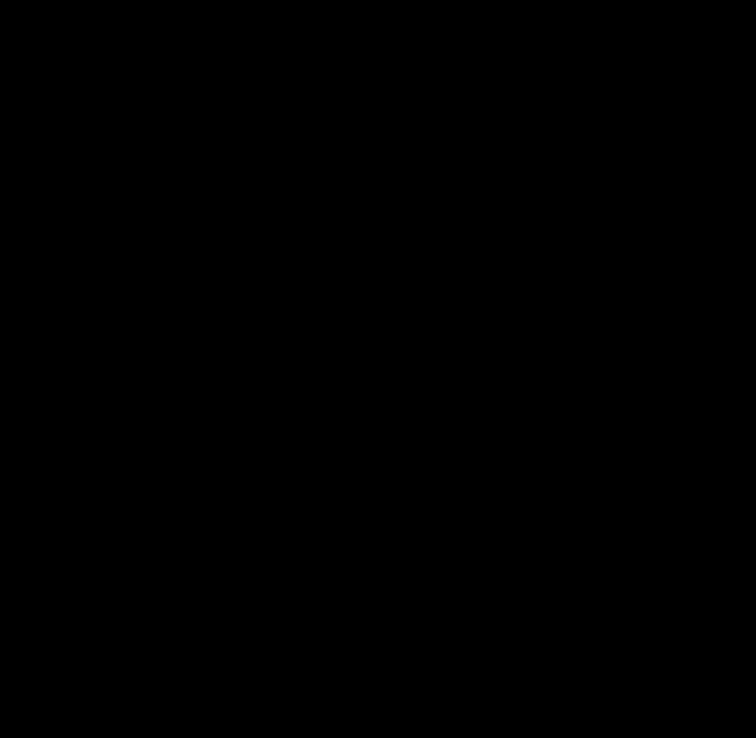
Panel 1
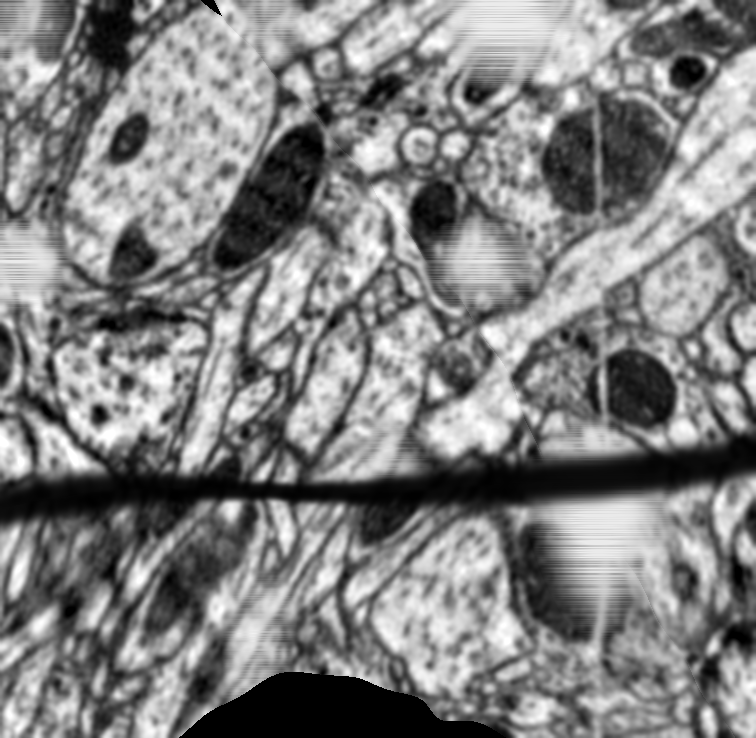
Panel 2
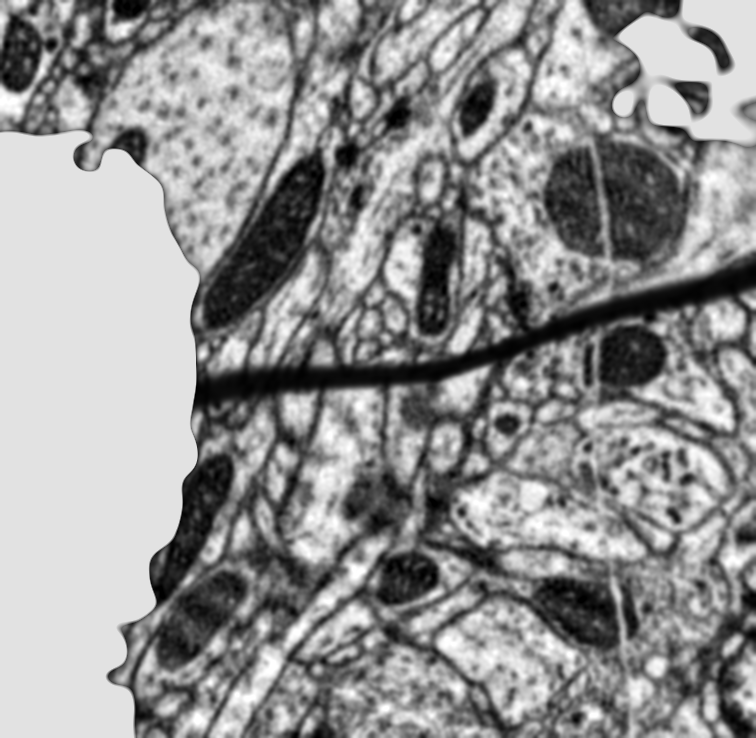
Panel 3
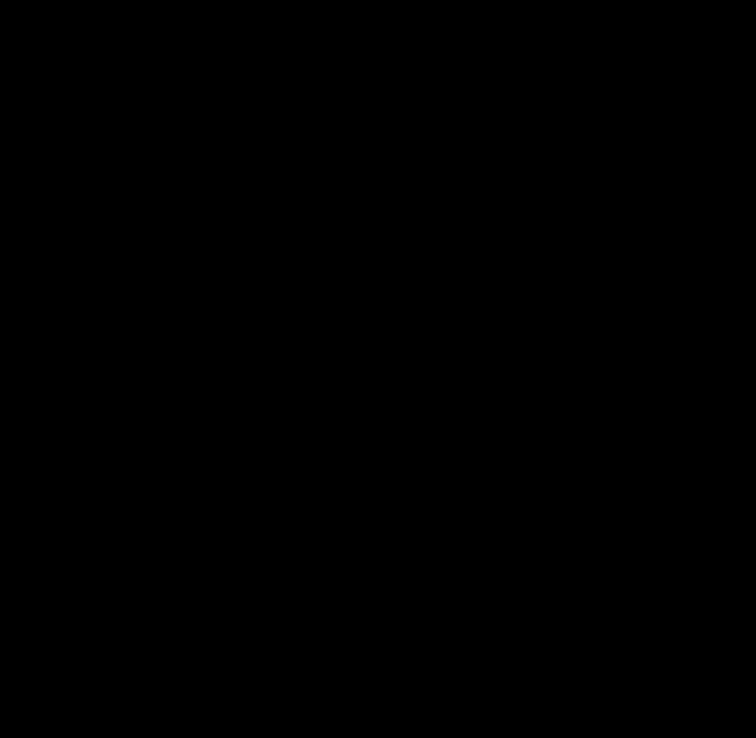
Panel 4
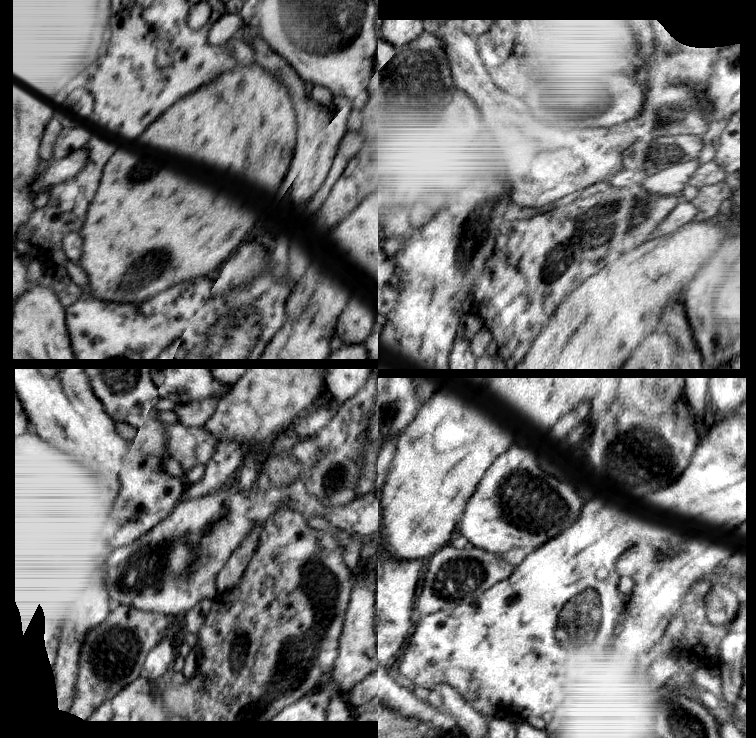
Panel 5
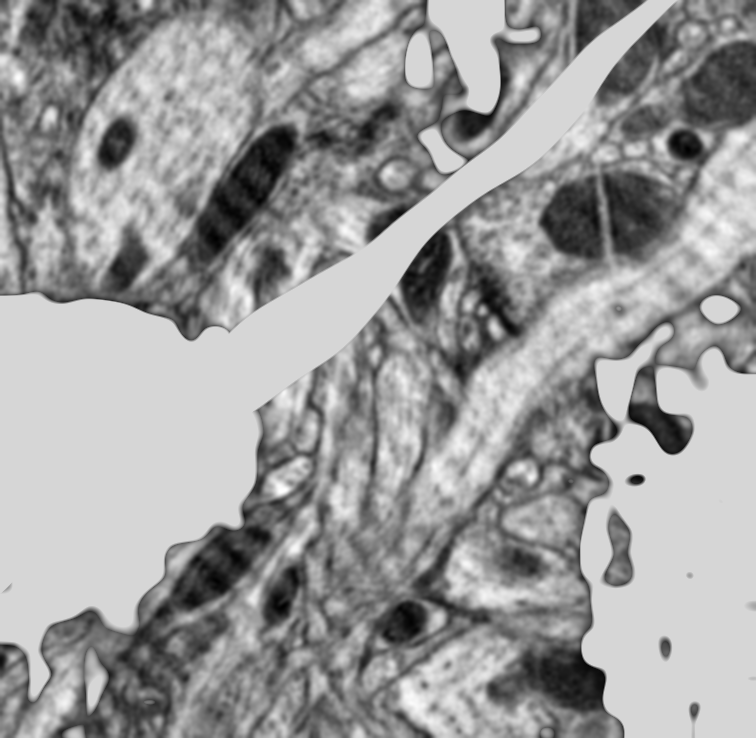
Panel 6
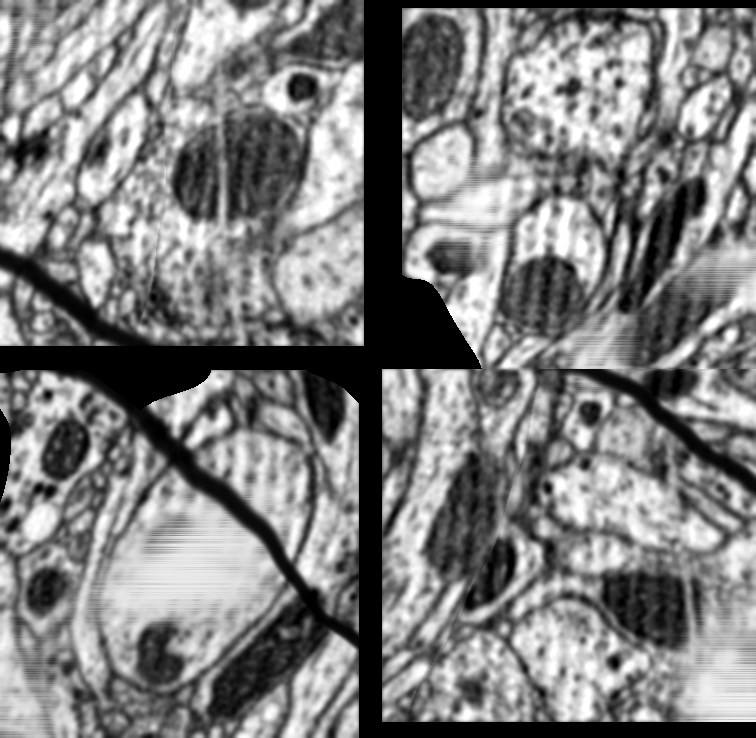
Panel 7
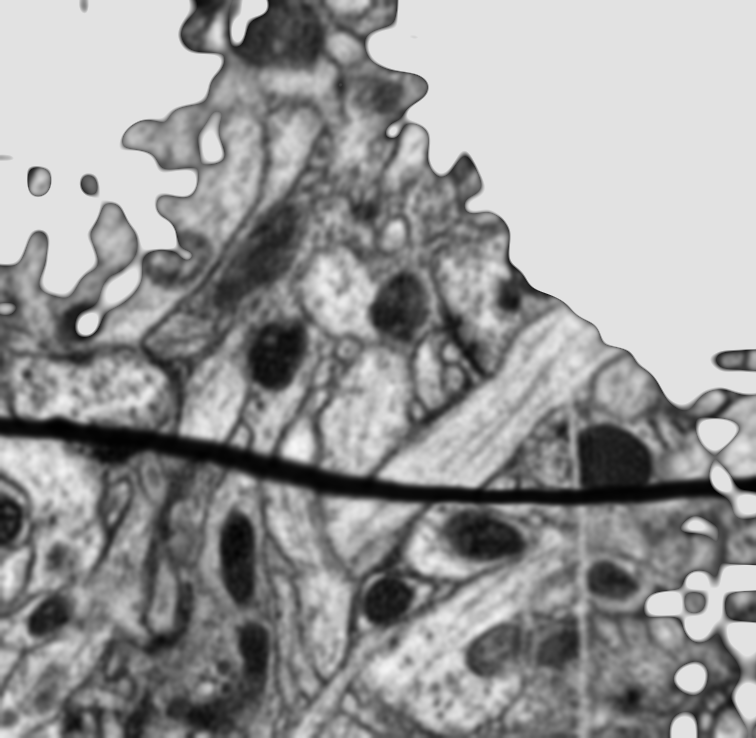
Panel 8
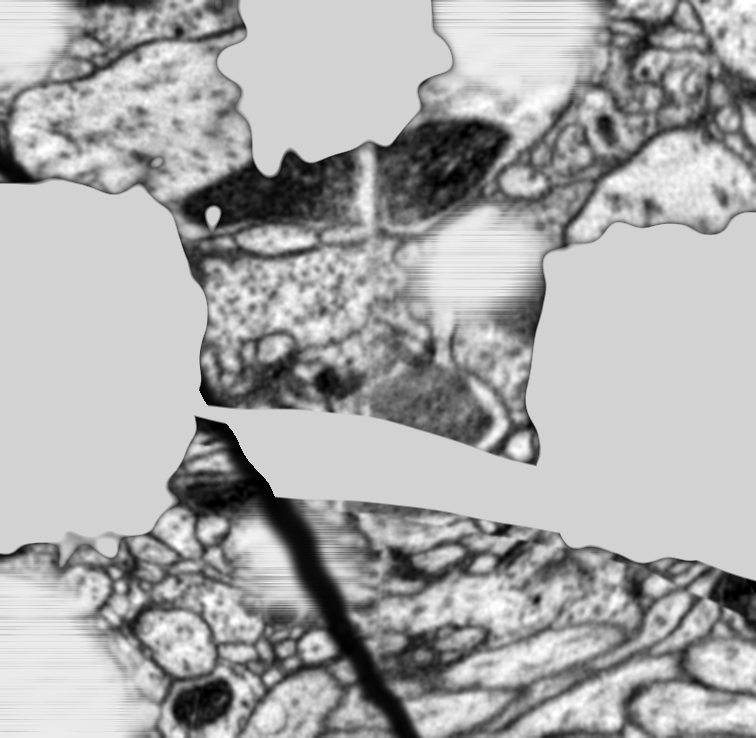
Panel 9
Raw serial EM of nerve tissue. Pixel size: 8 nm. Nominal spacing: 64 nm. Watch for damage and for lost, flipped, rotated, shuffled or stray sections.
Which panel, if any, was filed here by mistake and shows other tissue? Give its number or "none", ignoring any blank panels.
9

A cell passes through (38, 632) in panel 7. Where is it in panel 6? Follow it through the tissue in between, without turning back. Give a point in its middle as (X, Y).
(15, 144)

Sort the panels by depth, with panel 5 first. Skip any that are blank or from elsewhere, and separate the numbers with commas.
5, 8, 6, 2, 3, 7

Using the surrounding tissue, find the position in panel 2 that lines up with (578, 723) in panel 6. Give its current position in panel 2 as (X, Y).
(557, 649)

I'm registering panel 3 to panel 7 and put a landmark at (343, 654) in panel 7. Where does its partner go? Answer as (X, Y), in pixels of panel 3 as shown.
(315, 276)

